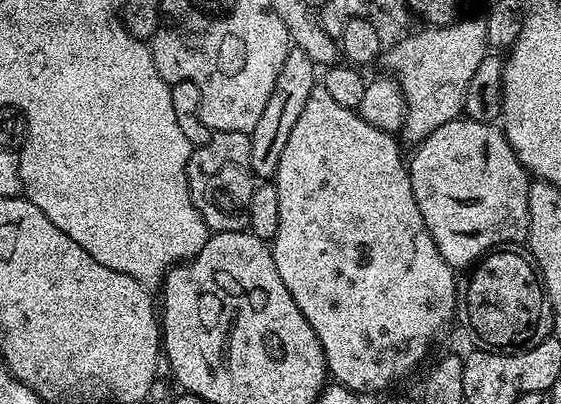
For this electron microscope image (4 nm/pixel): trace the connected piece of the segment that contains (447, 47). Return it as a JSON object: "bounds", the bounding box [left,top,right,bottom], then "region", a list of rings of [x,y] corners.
{"bounds":[380,16,488,144],"region":[[[463,16],[447,26],[427,25],[422,29],[426,30],[400,39],[380,58],[381,65],[390,69],[387,71],[398,81],[406,97],[406,124],[400,134],[410,144],[422,142],[440,124],[448,124],[463,113],[468,84],[488,53],[485,17]]]}

